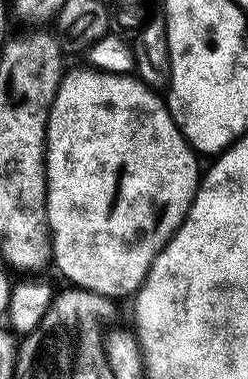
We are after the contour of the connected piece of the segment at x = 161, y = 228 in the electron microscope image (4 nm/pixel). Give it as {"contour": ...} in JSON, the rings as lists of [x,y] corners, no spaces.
{"contour":[[[84,65],[84,67],[78,67],[75,71],[67,70],[62,76],[60,85],[56,89],[56,97],[52,101],[50,106],[50,116],[46,122],[46,220],[50,226],[50,246],[52,248],[52,263],[53,266],[58,266],[58,271],[67,280],[67,284],[75,287],[81,287],[84,291],[91,291],[94,295],[99,297],[105,297],[107,295],[110,299],[118,299],[121,295],[127,295],[127,297],[133,296],[137,292],[138,288],[142,286],[142,282],[146,279],[146,275],[150,272],[150,266],[154,263],[154,259],[161,253],[162,248],[173,239],[174,234],[178,231],[180,226],[186,219],[188,209],[192,205],[194,195],[198,192],[200,186],[200,167],[198,171],[198,159],[199,156],[196,154],[193,147],[182,135],[182,130],[177,127],[174,123],[174,119],[170,115],[170,108],[167,100],[162,99],[157,90],[151,89],[147,84],[143,83],[141,79],[135,77],[133,74],[118,74],[116,72],[106,72],[97,70],[90,65]]]}

